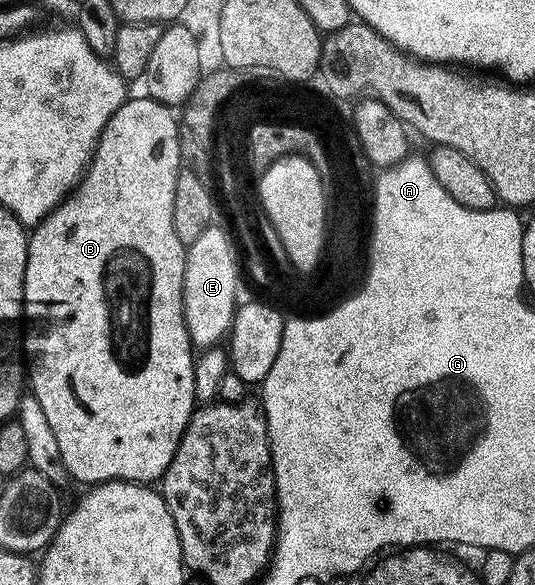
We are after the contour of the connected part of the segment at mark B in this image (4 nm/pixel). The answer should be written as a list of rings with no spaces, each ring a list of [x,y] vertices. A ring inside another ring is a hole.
[[[126,99],[125,104],[113,115],[109,125],[103,130],[93,163],[89,165],[79,187],[73,195],[54,210],[43,223],[36,225],[29,236],[29,261],[26,268],[24,315],[29,318],[29,352],[33,355],[31,368],[31,392],[37,395],[37,404],[53,431],[53,440],[61,451],[61,464],[85,486],[98,484],[144,484],[153,486],[164,481],[169,467],[177,457],[179,446],[185,437],[189,423],[198,407],[196,386],[195,347],[189,337],[185,322],[184,274],[187,245],[175,234],[175,190],[177,179],[183,170],[181,164],[181,136],[183,128],[174,109],[160,104],[158,100]],[[153,332],[153,348],[145,344]]]

